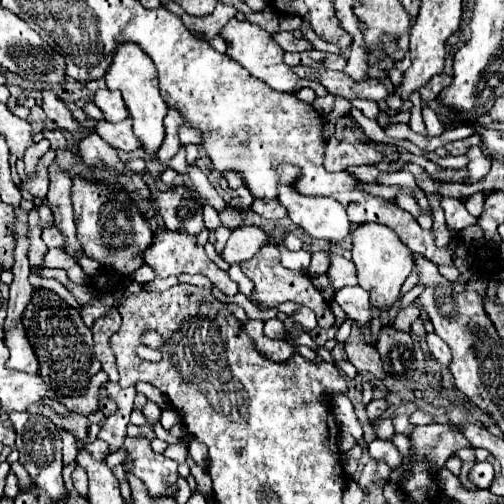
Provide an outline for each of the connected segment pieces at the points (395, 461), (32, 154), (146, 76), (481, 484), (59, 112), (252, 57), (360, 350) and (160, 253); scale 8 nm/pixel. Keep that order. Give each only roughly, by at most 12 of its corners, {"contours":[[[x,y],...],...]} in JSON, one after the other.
{"contours":[[[372,440],[368,452],[390,468],[402,464],[402,454],[390,440]],[[40,140],[24,152],[26,176],[36,174],[36,164],[50,142]],[[120,42],[104,74],[120,90],[144,152],[164,140],[168,106],[156,66],[134,42]],[[476,462],[468,480],[478,488],[490,488],[494,468]],[[42,90],[42,110],[62,130],[82,130],[64,102]],[[248,20],[220,32],[228,52],[278,92],[296,92],[298,76],[276,40]],[[344,344],[348,360],[362,372],[384,378],[374,346]],[[158,228],[142,252],[158,278],[204,274],[226,296],[230,280],[184,230]]]}

